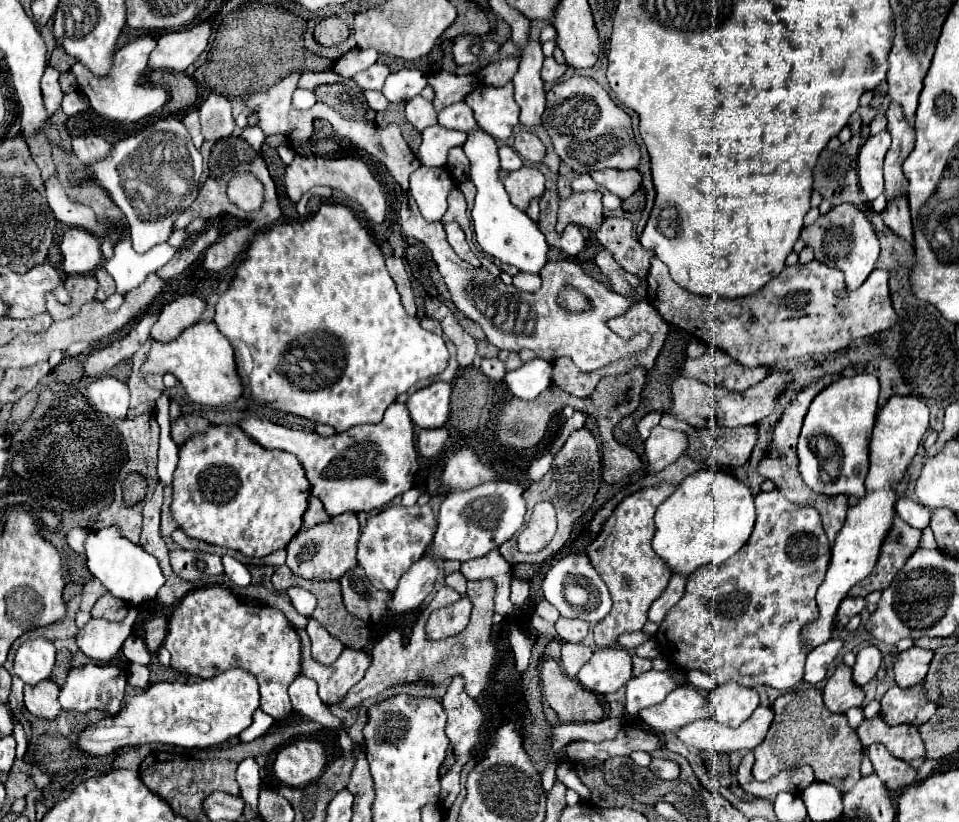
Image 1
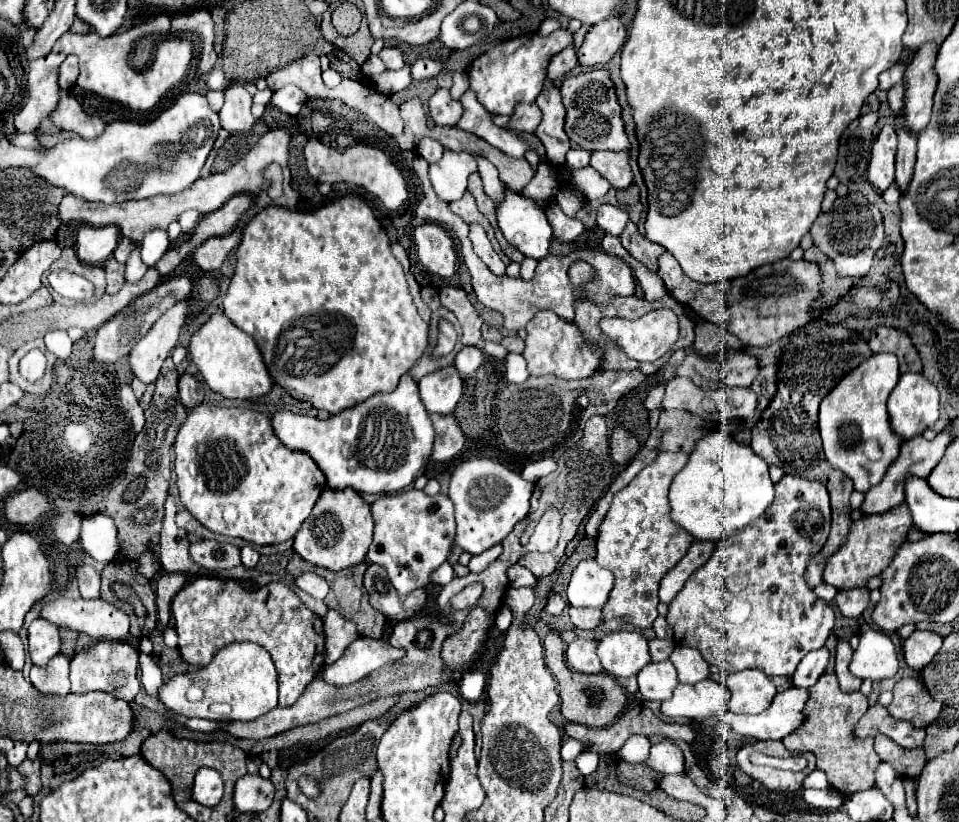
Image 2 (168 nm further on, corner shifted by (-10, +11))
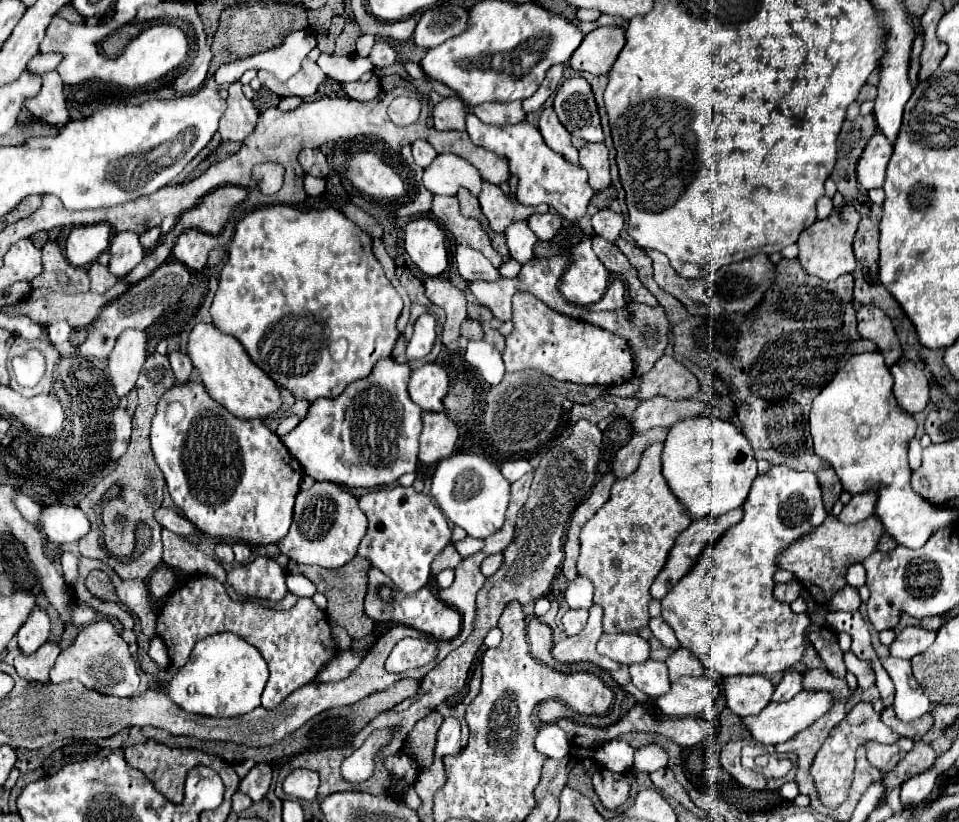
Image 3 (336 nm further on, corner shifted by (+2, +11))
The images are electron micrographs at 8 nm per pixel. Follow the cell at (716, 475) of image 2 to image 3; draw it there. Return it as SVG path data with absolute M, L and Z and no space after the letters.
M698 415L676 421L668 429L662 451L662 473L690 517L700 519L706 515L722 515L742 505L748 499L758 467L742 429L718 417Z

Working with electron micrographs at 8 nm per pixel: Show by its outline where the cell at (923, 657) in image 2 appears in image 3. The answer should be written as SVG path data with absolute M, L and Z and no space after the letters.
M908 627L898 633L894 643L890 645L890 653L894 657L912 659L918 653L924 653L934 643L936 631L922 629L922 627Z

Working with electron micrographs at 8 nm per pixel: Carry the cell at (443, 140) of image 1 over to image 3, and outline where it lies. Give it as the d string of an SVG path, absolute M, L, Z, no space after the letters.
M414 141L412 143L412 155L414 155L414 161L422 167L422 169L426 169L434 159L436 159L436 149L428 143L428 141Z

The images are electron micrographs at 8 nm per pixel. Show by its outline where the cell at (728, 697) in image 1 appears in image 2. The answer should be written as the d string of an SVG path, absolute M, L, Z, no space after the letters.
M744 669L740 673L728 675L725 684L730 691L728 709L732 713L762 713L776 695L776 687L770 681L770 677L758 669Z

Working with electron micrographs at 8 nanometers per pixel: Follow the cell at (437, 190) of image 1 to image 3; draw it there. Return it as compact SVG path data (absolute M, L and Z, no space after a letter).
M452 153L438 155L434 159L434 163L424 171L424 185L434 195L456 195L460 187L468 189L474 197L482 191L478 169Z

